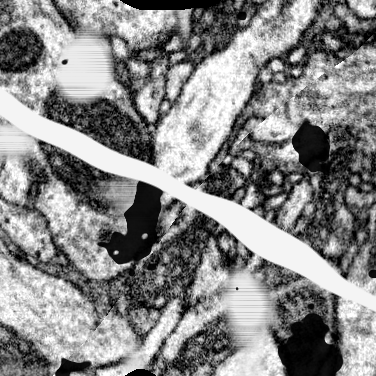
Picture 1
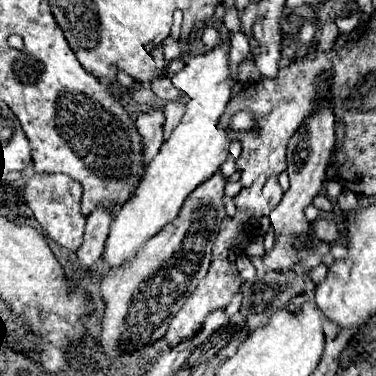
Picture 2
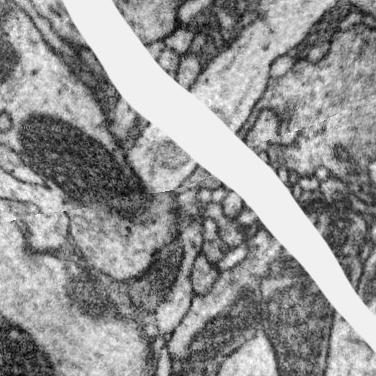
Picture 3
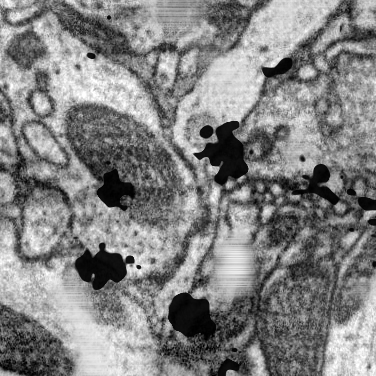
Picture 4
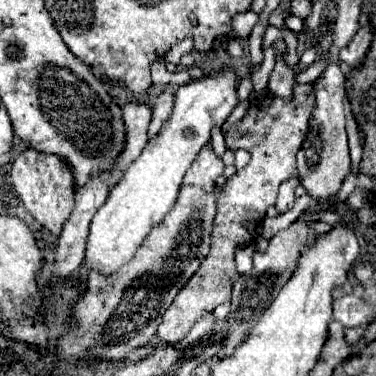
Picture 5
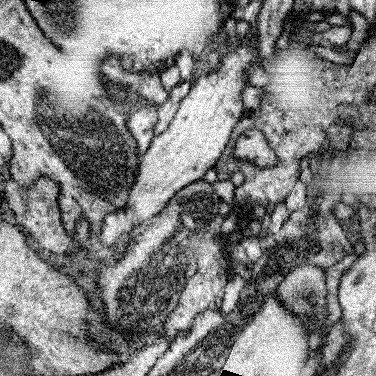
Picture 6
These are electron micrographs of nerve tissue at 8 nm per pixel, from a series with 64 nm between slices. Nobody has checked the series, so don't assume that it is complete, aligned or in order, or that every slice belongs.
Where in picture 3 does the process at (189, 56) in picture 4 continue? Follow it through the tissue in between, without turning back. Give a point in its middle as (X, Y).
(190, 69)

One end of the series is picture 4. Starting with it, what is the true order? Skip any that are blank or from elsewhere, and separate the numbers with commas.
4, 3, 1, 6, 2, 5

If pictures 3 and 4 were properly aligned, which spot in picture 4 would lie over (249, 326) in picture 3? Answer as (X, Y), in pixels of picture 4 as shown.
(246, 326)

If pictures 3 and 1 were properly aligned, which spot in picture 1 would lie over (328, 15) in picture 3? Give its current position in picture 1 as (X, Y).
(304, 42)

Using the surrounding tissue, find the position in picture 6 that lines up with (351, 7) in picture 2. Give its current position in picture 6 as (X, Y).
(345, 33)

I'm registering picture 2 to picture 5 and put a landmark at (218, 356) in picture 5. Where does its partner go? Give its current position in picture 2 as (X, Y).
(226, 359)

